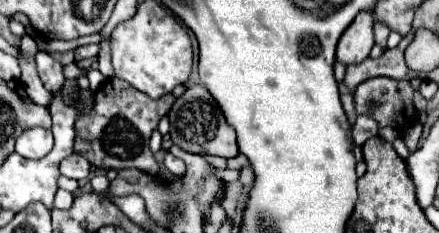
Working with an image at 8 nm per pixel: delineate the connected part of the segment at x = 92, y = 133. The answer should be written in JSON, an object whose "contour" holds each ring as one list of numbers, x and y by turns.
{"contour":[[110,78,104,86,96,90,94,106,90,106,90,110,86,114,80,114,76,120,74,152,82,154,84,158,88,158,90,164,104,170,136,168,160,180,160,166,148,148,148,140,152,130,158,126,158,120,168,114,172,104,172,94,152,100,146,94,140,94,134,86,128,86,128,82,118,82,118,78]]}

